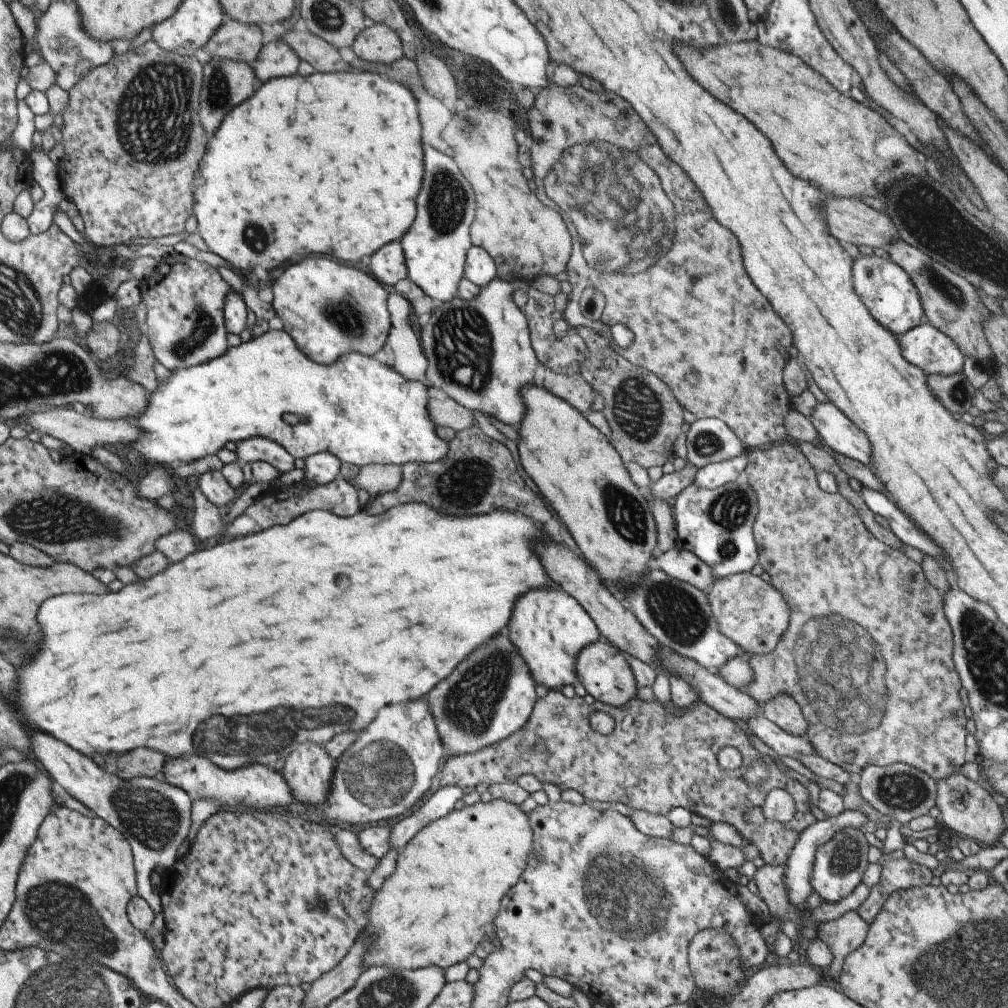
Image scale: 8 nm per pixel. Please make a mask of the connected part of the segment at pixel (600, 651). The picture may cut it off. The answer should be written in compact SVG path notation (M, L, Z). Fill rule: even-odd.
M595 641L593 644L582 648L577 655L576 680L580 682L587 694L595 701L612 707L623 707L629 699L636 697L635 678L629 669L629 665L623 659L613 645L603 641Z

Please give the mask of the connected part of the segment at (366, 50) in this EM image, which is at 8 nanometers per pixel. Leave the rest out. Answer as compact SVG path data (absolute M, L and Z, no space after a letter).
M368 23L356 36L351 48L355 56L375 64L393 64L402 57L397 33L381 23Z

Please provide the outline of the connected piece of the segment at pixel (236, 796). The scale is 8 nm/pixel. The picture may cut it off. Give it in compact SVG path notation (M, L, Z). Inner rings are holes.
M179 756L175 760L167 760L167 768L163 764L162 773L167 784L183 789L191 801L216 800L219 805L225 804L225 806L233 808L233 806L241 804L241 806L255 811L271 810L279 806L285 808L285 806L297 803L291 789L288 788L287 781L279 771L272 769L272 765L247 763L228 771L219 768L205 756L183 756L183 760Z

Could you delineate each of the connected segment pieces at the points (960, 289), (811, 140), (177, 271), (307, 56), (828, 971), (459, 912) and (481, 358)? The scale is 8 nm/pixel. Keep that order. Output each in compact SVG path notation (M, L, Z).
M899 238L892 241L884 250L889 254L890 260L901 267L914 284L923 309L924 321L948 336L957 345L963 359L971 356L980 364L980 360L993 357L982 329L982 325L992 314L981 303L981 297L967 280Z
M723 42L717 47L713 47L713 50L707 50L707 52L697 52L697 50L691 50L687 46L677 46L677 56L681 56L681 64L685 64L687 72L717 100L721 100L723 104L727 104L729 108L733 108L735 112L743 114L757 130L761 130L769 142L773 144L773 150L777 152L779 160L785 164L785 168L789 168L789 172L793 172L793 176L799 176L803 180L809 180L813 184L817 184L819 188L823 188L827 194L833 194L833 197L841 197L850 199L859 199L861 196L869 196L869 198L878 198L880 195L883 195L885 189L889 187L895 180L903 178L906 176L923 176L926 173L925 171L925 160L927 155L915 150L915 148L910 147L909 144L905 141L902 135L899 135L897 132L893 132L893 128L885 122L883 117L877 112L873 111L867 106L857 103L855 100L851 99L848 95L841 94L833 88L832 84L829 84L829 81L822 77L818 72L815 72L810 66L807 66L801 59L798 59L794 54L785 52L784 50L773 48L767 45L759 44L758 42L738 42L738 43L729 43Z
M175 252L160 262L157 268L140 282L140 288L141 302L145 303L147 308L144 333L150 342L153 356L169 372L202 365L227 350L222 308L226 292L231 287L219 277L215 268Z
M289 28L289 32L279 38L285 41L296 53L300 60L308 62L318 73L335 73L351 70L337 49L327 44L322 38L309 32Z
M849 911L841 918L821 924L817 936L833 953L832 964L822 970L826 978L837 980L843 959L861 946L868 926L869 924L858 915L857 911Z
M491 799L486 803L479 801L471 805L463 805L457 810L451 809L444 817L427 823L419 832L416 832L400 850L397 858L395 872L383 882L380 890L374 891L374 897L368 912L368 921L362 929L364 933L373 935L372 944L366 947L363 957L363 964L367 967L377 965L387 965L394 969L418 969L434 964L439 968L449 968L452 964L465 961L473 954L475 946L486 939L485 924L492 923L500 907L500 900L505 893L516 882L521 873L525 870L528 857L532 854L532 828L528 821L528 816L519 809L519 805L513 804L505 799Z
M495 276L493 279L488 280L487 284L485 284L484 287L481 287L479 292L470 299L463 300L455 296L444 303L436 303L427 323L420 328L419 338L423 354L427 359L427 368L424 372L427 386L440 388L449 396L449 398L453 399L463 408L478 410L481 413L493 416L493 418L514 427L518 426L521 417L524 415L524 404L520 399L518 390L522 386L531 385L535 382L535 379L533 378L533 370L535 370L535 366L538 364L538 360L531 348L529 329L525 315L522 313L522 309L520 309L512 299L512 292L515 289L519 289L519 286L521 286L521 280L519 279L502 279L501 277Z

